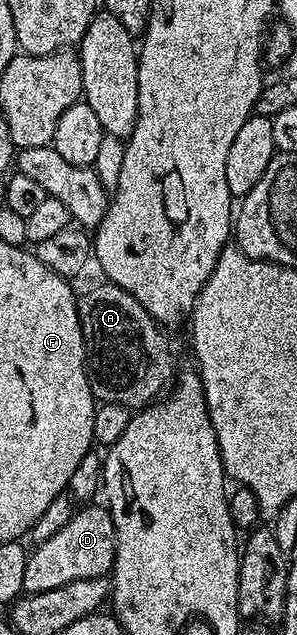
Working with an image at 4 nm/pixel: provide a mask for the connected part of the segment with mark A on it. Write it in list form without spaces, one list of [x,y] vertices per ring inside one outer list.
[[[103,284],[94,286],[89,293],[81,292],[76,302],[88,356],[86,368],[90,391],[97,402],[109,401],[126,405],[133,411],[139,411],[145,405],[153,404],[163,394],[160,392],[164,388],[167,390],[173,384],[172,353],[168,350],[167,339],[164,338],[165,330],[144,310],[142,303],[138,303],[134,295],[130,295],[124,289],[119,289],[116,285]]]

